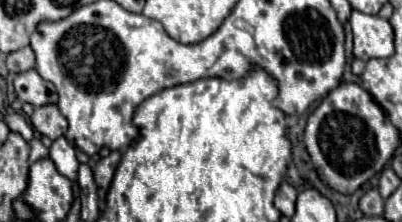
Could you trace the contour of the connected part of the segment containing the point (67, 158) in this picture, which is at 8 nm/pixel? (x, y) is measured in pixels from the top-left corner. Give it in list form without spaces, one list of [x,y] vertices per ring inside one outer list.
[[[61,136],[61,138],[57,138],[57,140],[51,144],[49,150],[51,150],[49,156],[51,156],[51,160],[55,162],[57,170],[59,170],[63,176],[75,180],[75,178],[77,178],[79,160],[77,160],[77,156],[75,156],[75,148],[71,146],[71,142],[69,142],[65,136]]]

